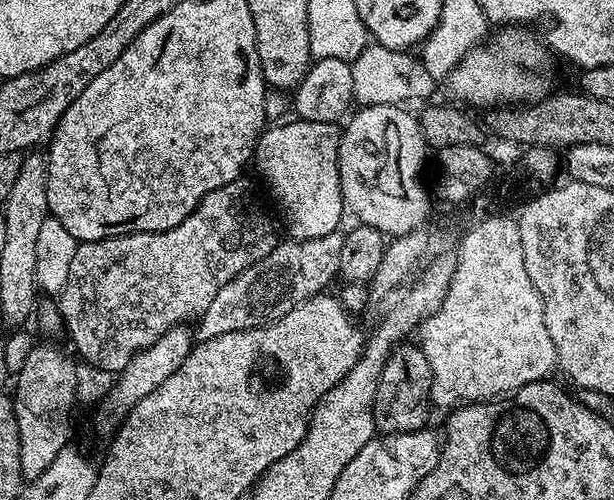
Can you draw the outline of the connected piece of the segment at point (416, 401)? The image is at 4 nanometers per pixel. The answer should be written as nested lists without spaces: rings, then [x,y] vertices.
[[[399,344],[390,352],[384,364],[384,372],[380,372],[380,380],[376,388],[376,404],[374,405],[374,428],[379,435],[401,434],[404,430],[421,430],[427,425],[426,413],[432,410],[430,389],[434,387],[432,368],[428,364],[428,356],[424,356],[421,346],[417,344]]]

